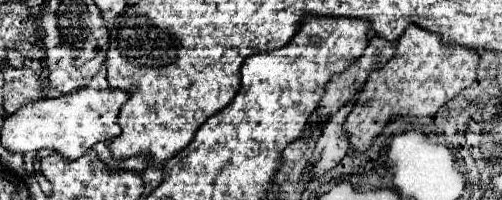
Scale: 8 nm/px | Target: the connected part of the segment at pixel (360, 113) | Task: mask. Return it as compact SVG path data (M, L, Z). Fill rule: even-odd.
M409 24L397 40L395 56L379 70L373 70L363 86L359 102L347 116L343 130L349 134L349 144L357 152L365 152L371 140L393 116L431 116L447 100L475 82L479 54L461 44L443 44L439 34Z

